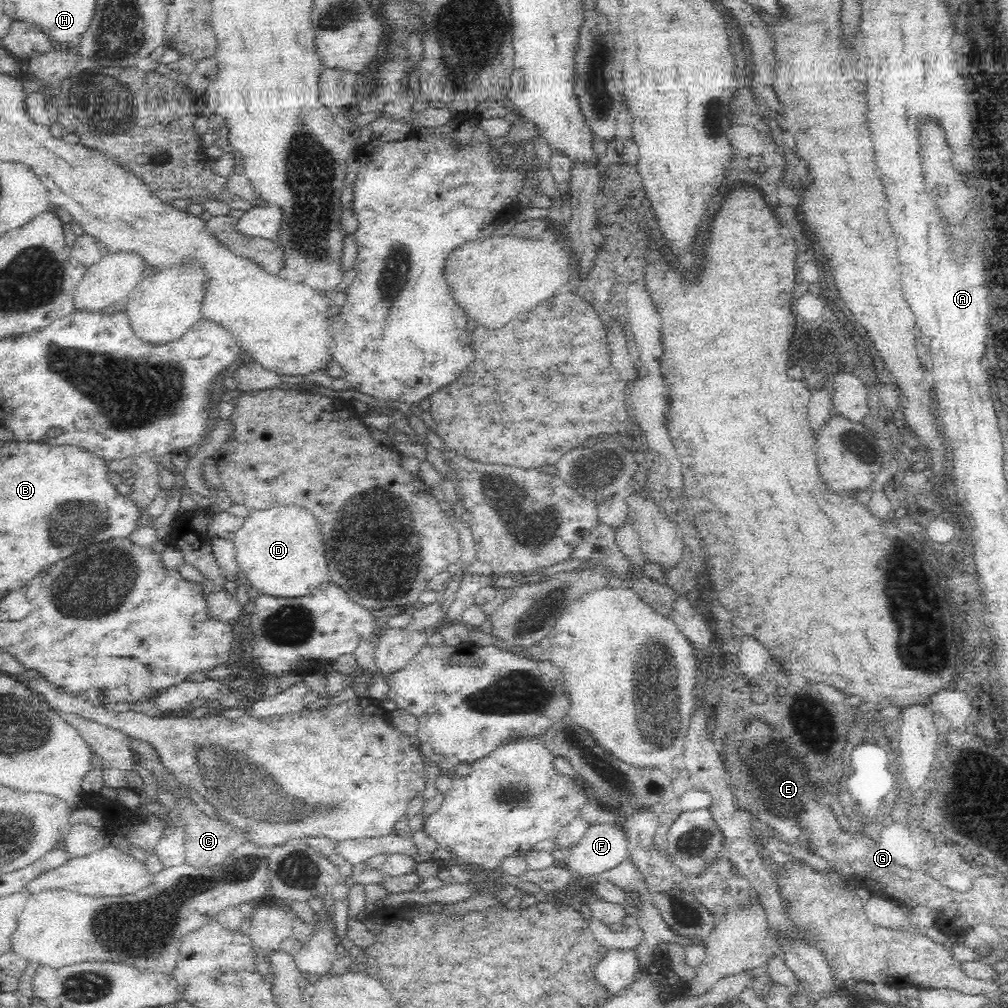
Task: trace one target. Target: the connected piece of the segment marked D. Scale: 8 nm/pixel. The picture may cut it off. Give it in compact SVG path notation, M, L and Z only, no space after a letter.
M276 505L266 510L250 510L233 538L235 559L243 581L263 594L282 598L308 596L321 582L328 581L328 565L324 556L324 535L310 510L296 505Z

